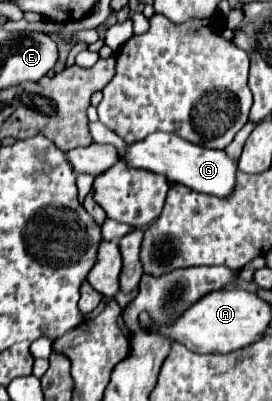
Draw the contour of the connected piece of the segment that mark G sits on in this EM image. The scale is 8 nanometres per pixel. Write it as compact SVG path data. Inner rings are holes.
M154 132L148 138L130 144L128 154L124 158L128 166L152 170L156 174L164 174L170 182L184 184L196 192L212 194L218 198L228 198L236 186L236 174L238 174L238 162L234 158L228 158L226 150L208 150L204 146L196 146L192 142L186 142L184 138L176 134L166 132Z

